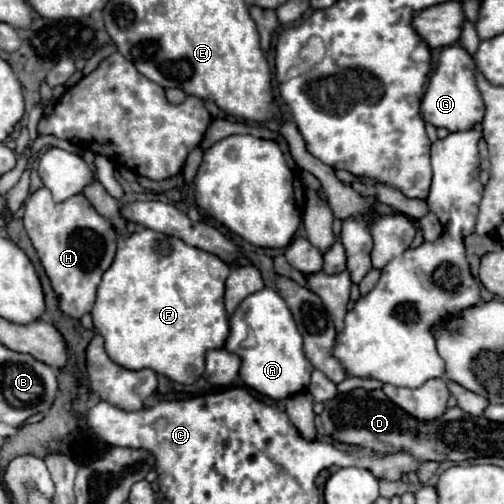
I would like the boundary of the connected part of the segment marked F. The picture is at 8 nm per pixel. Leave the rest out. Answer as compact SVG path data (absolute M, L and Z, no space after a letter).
M139 230L135 234L131 234L123 248L117 250L115 254L115 260L113 260L113 266L103 274L103 280L97 288L97 300L95 300L95 330L103 336L105 340L105 350L109 354L109 358L113 358L113 362L117 362L119 366L125 366L129 370L141 370L141 368L151 368L155 370L157 374L163 374L179 384L193 384L205 370L205 352L209 348L223 348L225 342L227 342L227 336L229 336L229 318L227 318L227 312L225 312L225 304L223 304L223 294L225 294L225 280L229 276L231 268L229 264L225 264L221 258L217 258L215 254L209 254L205 250L199 250L199 248L193 248L189 244L185 244L181 238L173 238L173 236L167 236L167 234L161 234L161 232L155 232L155 230Z

